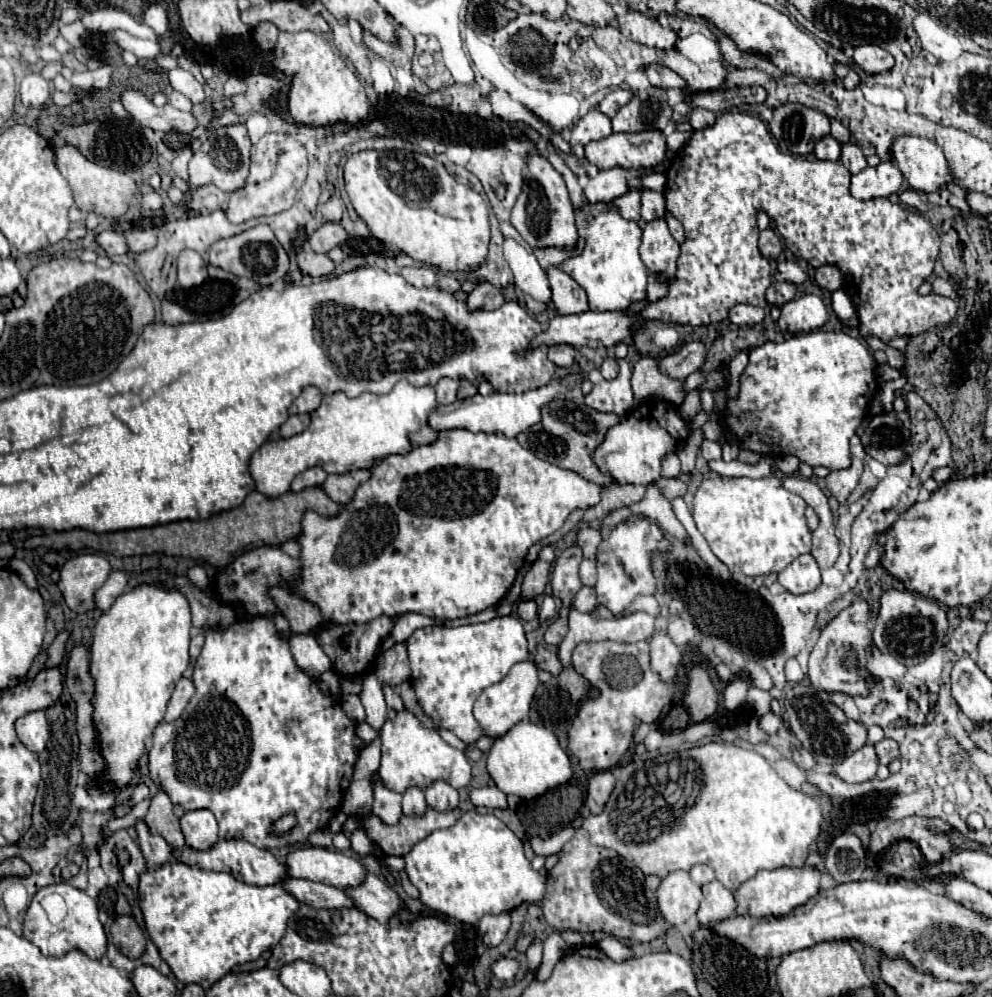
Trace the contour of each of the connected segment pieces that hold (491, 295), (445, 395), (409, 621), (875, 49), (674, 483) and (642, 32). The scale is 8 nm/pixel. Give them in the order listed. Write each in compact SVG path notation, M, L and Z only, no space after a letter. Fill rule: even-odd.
M479 283L469 295L467 295L467 307L469 311L493 311L503 305L503 293L495 285L489 283Z
M449 377L439 379L439 383L435 385L437 403L453 403L457 399L457 389L459 389L459 383L455 379L449 379Z
M405 613L401 617L397 617L395 621L395 627L393 631L383 639L381 643L381 651L397 645L397 643L405 643L407 637L415 631L415 629L421 629L421 627L429 627L429 625L435 625L435 623L441 623L437 619L431 619L431 617L425 617L425 615L419 615L419 613Z
M879 45L855 47L853 61L865 73L883 73L883 71L889 71L893 67L893 63L895 63L895 59L885 49L881 49Z
M661 477L657 481L661 485L661 489L665 489L665 497L669 499L675 499L675 497L683 497L687 493L687 485L679 479L667 479L667 477Z
M619 11L617 21L619 21L619 29L625 37L629 37L635 43L647 45L647 47L675 49L675 43L679 39L675 31L665 29L655 19L643 15L643 13L637 13L637 11Z

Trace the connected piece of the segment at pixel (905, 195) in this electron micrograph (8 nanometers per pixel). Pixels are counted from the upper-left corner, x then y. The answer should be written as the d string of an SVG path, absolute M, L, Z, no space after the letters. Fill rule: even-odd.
M909 189L909 191L903 191L903 193L899 195L899 199L901 199L905 205L909 205L909 207L917 209L919 213L925 213L925 211L929 209L925 203L921 203L921 199L919 199L917 191L913 191L913 189Z

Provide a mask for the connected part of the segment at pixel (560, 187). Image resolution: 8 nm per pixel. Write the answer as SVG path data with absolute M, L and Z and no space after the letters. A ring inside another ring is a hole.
M531 155L527 165L529 165L529 173L525 177L523 193L519 195L513 207L511 223L521 233L521 237L529 243L531 249L543 249L543 247L575 249L577 225L575 225L575 213L563 177L551 167L551 163L543 155Z

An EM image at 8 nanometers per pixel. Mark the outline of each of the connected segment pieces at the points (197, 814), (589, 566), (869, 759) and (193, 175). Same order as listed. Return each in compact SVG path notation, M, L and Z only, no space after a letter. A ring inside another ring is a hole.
M209 809L187 811L181 817L185 845L197 851L207 851L217 843L217 819Z
M584 558L579 567L579 576L582 583L586 586L595 586L597 582L597 569L594 562Z
M865 745L849 759L835 765L835 775L847 783L861 783L861 781L873 779L877 773L877 767L879 767L879 757L875 747Z
M243 123L237 125L225 125L219 127L217 131L211 133L209 137L211 151L195 151L195 155L189 161L189 183L193 187L201 187L207 183L217 185L225 193L231 193L233 189L239 189L245 183L245 177L249 173L249 151L251 151L251 141L247 137L247 129Z

